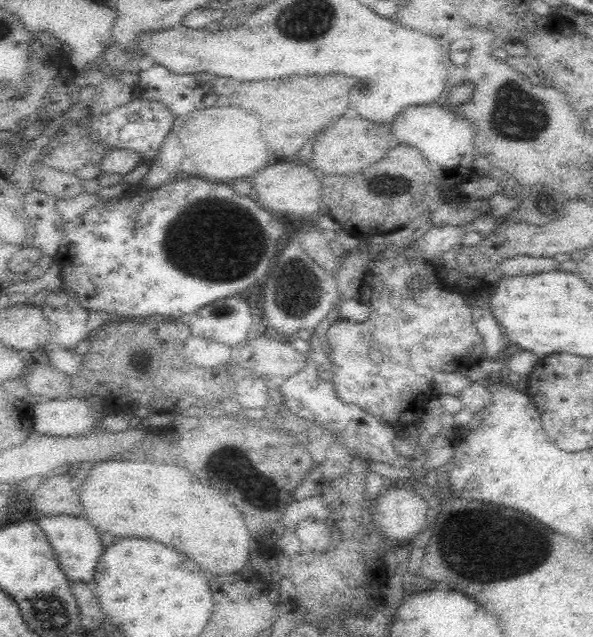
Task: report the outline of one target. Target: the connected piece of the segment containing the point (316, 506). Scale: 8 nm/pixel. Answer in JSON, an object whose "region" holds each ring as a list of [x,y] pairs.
{"region":[[[313,496],[305,500],[292,500],[283,513],[283,524],[293,531],[301,521],[329,522],[330,510],[323,504],[321,496]]]}

